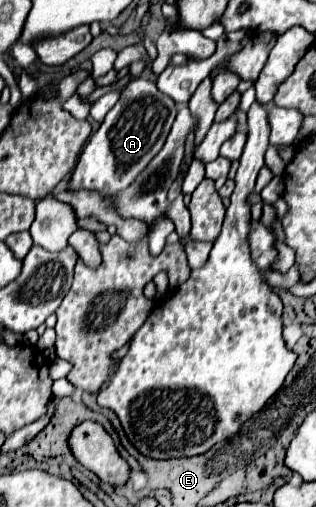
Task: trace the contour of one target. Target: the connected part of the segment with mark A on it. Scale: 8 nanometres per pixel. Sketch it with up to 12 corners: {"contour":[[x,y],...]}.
{"contour":[[134,78],[86,142],[70,190],[128,188],[176,104]]}

